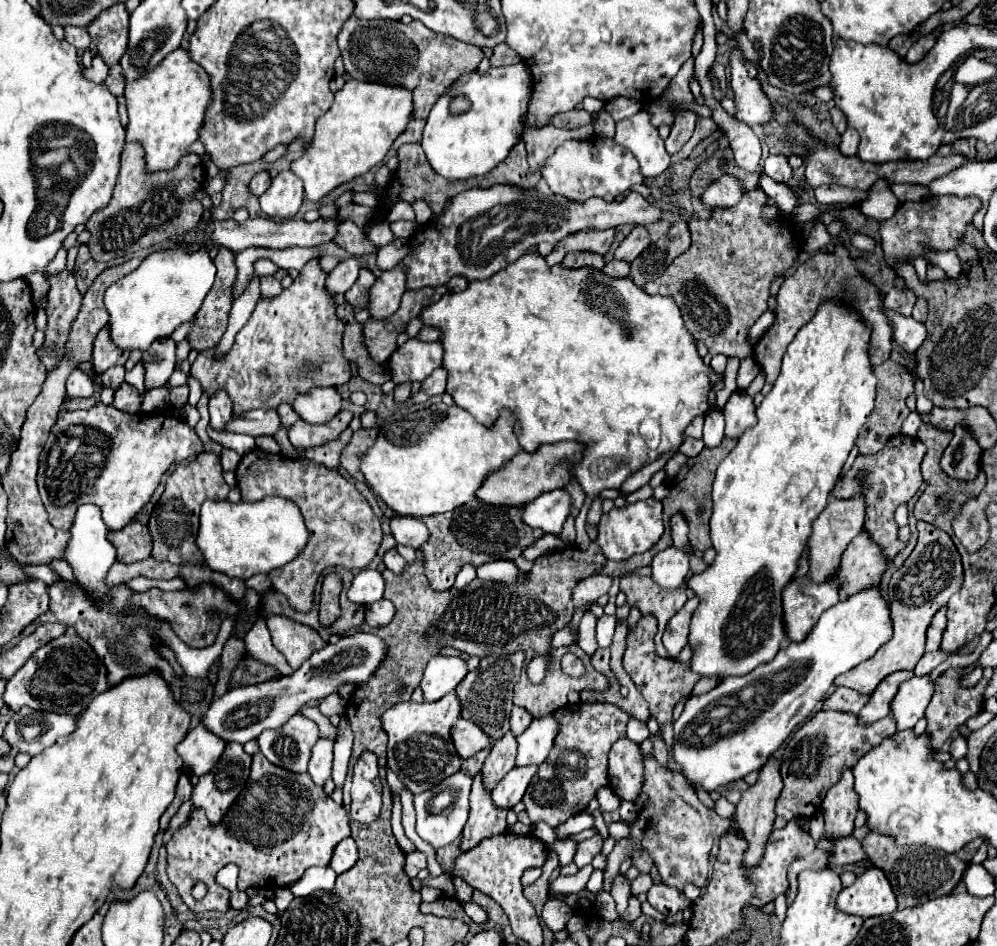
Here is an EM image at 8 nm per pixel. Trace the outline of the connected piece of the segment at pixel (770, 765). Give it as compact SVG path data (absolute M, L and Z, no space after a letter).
M770 757L766 761L766 765L760 769L758 781L742 793L742 797L740 797L738 805L736 805L736 823L740 825L740 837L744 837L748 841L748 851L744 853L744 865L746 867L758 863L760 857L762 857L764 845L768 841L768 835L772 833L772 823L776 819L774 807L776 807L776 799L778 799L780 791L782 791L780 761L776 757Z

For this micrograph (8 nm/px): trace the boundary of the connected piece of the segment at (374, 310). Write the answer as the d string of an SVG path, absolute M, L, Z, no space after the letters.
M394 267L384 271L368 291L368 311L374 319L388 319L396 313L400 297L404 295L404 269Z

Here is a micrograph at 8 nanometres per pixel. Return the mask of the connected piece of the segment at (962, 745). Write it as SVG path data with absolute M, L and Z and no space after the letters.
M954 737L952 743L950 743L950 755L954 759L962 759L966 755L966 739L964 737Z

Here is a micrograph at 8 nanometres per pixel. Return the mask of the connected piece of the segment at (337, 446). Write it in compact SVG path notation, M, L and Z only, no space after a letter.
M348 427L346 431L342 431L338 435L336 441L328 441L326 445L306 449L304 453L298 453L298 457L304 457L308 461L314 461L314 463L320 463L320 465L326 465L326 467L336 467L336 461L340 459L340 449L348 443L350 435L352 435L352 429Z

